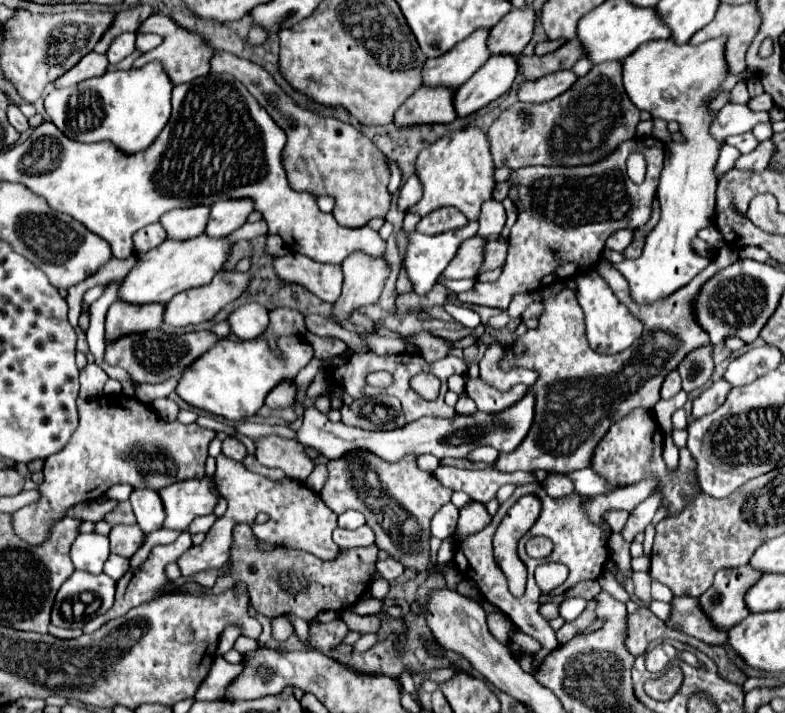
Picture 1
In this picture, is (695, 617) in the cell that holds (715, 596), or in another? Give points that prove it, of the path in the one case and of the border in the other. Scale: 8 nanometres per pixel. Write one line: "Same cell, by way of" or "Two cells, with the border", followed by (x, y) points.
Two cells, with the border (698, 599), (703, 612), (709, 616), (713, 624), (718, 629), (728, 631)

